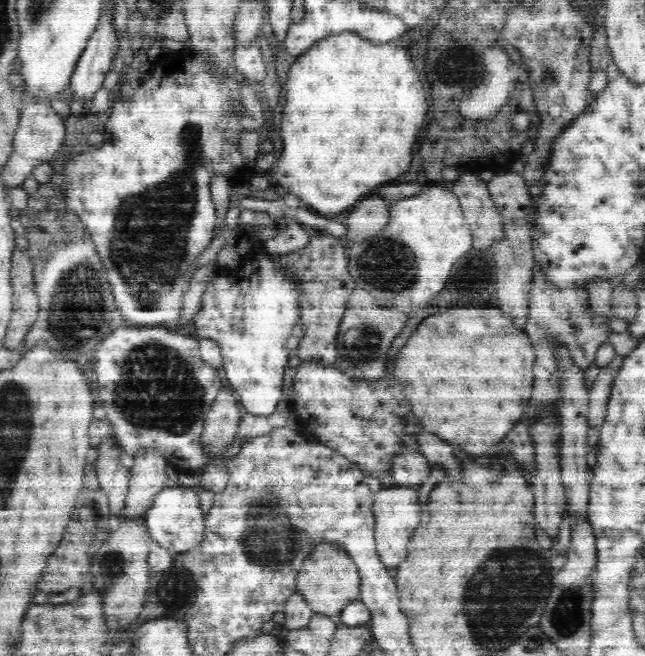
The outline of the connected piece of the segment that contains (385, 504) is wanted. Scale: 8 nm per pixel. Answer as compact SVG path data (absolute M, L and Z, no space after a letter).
M402 486L381 488L373 494L377 554L384 567L388 569L396 568L406 556L406 546L410 542L410 536L420 522L418 498L420 498L420 488L402 488Z

